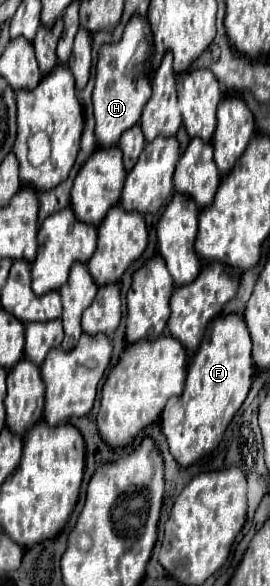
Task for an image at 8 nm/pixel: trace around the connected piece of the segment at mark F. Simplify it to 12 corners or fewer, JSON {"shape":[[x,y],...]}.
{"shape":[[238,314],[210,322],[162,432],[188,468],[216,450],[254,376]]}

